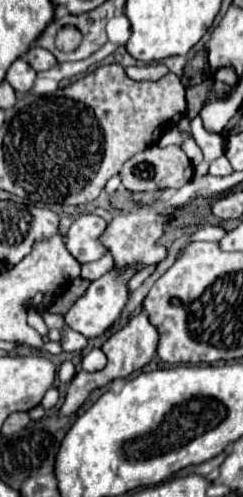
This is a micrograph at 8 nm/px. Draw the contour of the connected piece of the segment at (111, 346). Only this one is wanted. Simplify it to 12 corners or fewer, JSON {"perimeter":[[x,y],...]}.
{"perimeter":[[146,312],[102,346],[108,364],[78,372],[78,408],[94,388],[144,368],[158,346]]}

